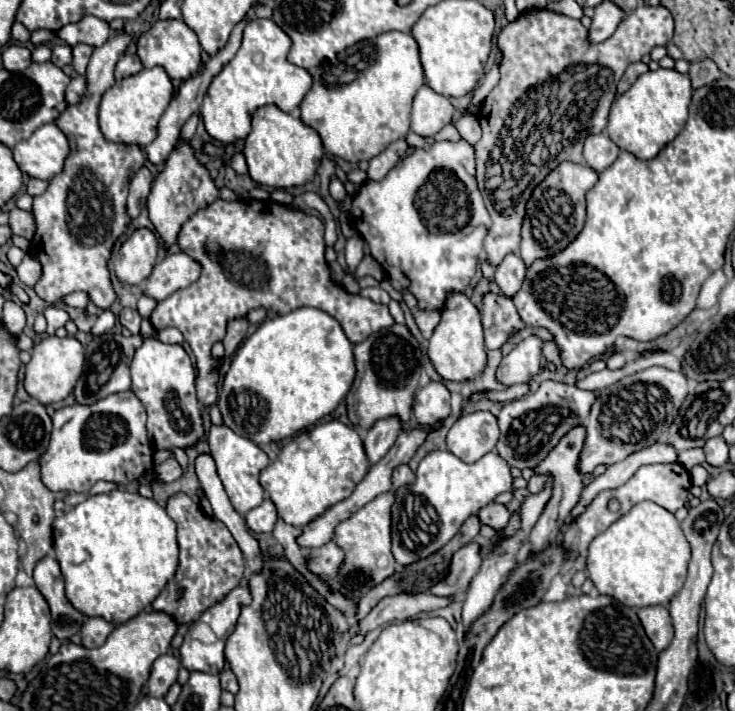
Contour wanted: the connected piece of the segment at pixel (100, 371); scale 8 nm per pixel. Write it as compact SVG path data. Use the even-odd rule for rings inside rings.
M112 331L94 337L86 347L84 373L80 375L80 379L74 387L76 403L92 405L92 403L96 403L96 401L100 401L112 393L128 391L130 389L130 361L132 361L134 351L138 349L140 343L142 343L140 335L124 337L122 333L112 333Z

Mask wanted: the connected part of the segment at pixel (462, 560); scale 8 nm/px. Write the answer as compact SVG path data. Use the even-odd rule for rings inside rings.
M472 541L464 545L450 563L450 573L446 579L438 581L430 591L438 597L458 597L464 593L472 581L472 577L478 573L482 565L482 555L480 555L480 543Z

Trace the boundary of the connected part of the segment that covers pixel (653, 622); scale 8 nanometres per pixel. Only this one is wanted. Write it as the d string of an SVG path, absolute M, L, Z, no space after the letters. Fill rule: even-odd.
M662 605L642 607L642 609L638 609L638 617L642 621L642 627L646 629L646 635L658 649L658 653L664 651L674 637L674 627L672 627L668 609Z

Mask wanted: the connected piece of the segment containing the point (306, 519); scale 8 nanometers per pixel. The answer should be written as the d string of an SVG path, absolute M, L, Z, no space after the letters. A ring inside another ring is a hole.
M338 420L325 423L316 421L306 429L312 427L312 431L292 439L276 461L272 461L260 473L260 485L274 501L278 517L294 527L306 527L316 517L324 515L334 503L350 497L354 487L370 469L362 439L354 427L348 427Z

